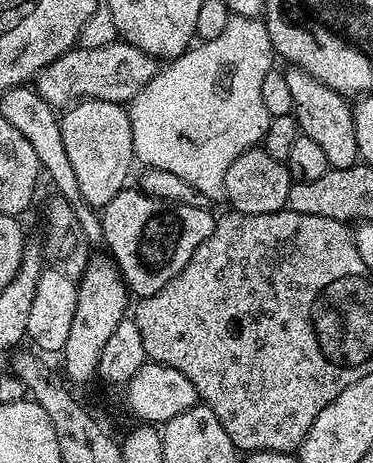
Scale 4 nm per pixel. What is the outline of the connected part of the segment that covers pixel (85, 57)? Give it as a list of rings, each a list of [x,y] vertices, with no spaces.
[[[117,38],[110,45],[96,49],[84,49],[75,46],[64,53],[56,62],[49,64],[36,77],[36,91],[44,102],[55,110],[65,110],[82,100],[103,100],[113,104],[125,105],[134,99],[144,86],[160,70],[160,64],[155,57],[144,50]]]

